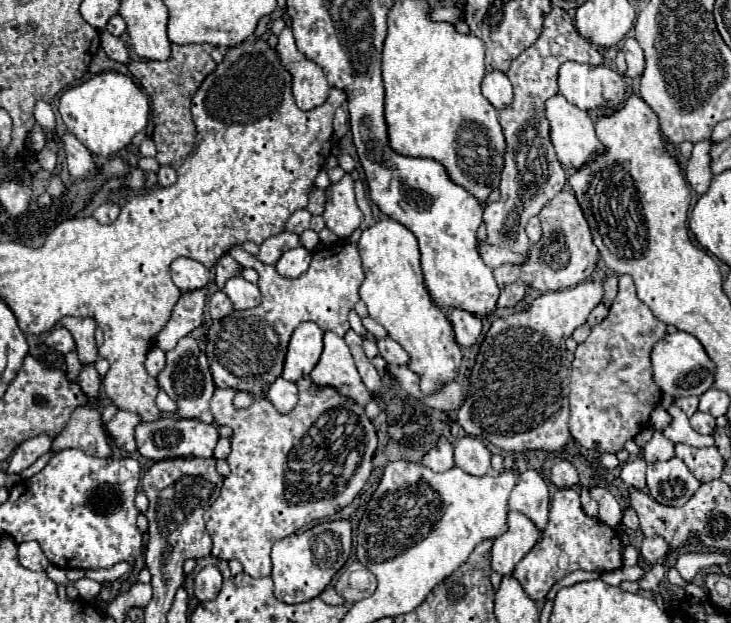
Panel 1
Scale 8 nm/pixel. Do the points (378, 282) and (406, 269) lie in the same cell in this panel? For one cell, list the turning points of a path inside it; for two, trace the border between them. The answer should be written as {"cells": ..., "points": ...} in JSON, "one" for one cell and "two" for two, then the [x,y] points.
{"cells":"one","points":[[380,276]]}

